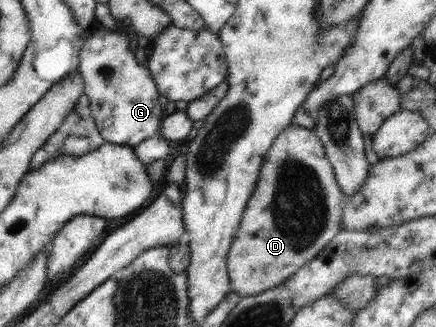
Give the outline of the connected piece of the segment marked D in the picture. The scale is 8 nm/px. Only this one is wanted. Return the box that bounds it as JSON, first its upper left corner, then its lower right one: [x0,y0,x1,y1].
[227,124,345,299]

